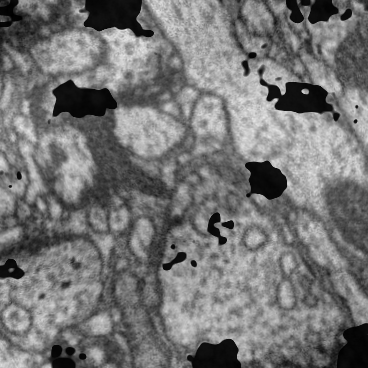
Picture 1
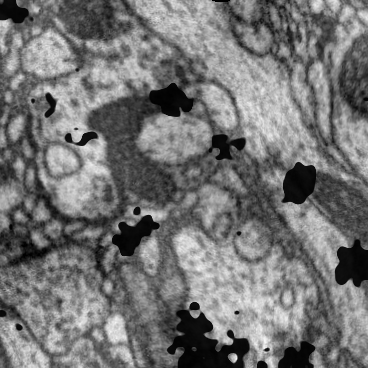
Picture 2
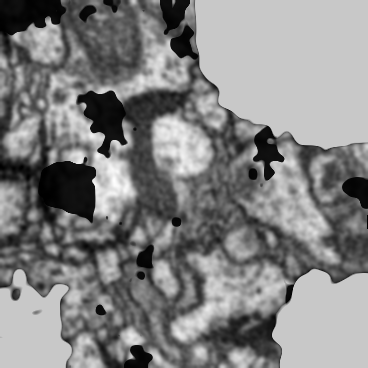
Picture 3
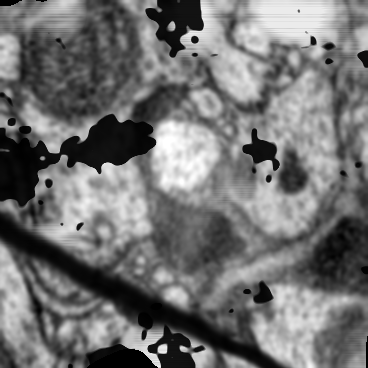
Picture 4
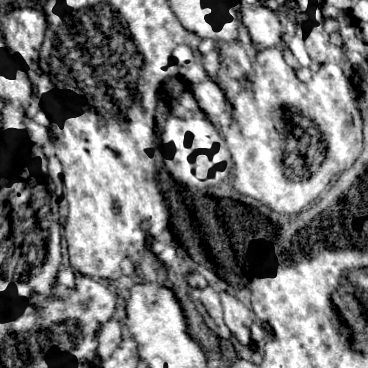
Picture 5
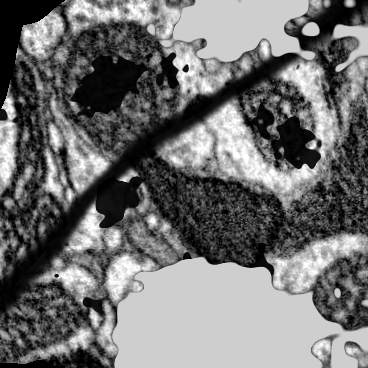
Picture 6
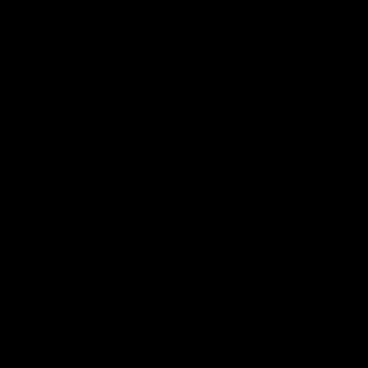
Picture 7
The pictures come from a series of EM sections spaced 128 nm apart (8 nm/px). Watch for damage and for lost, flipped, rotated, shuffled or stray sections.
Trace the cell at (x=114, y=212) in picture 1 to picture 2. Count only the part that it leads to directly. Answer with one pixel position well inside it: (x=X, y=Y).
(x=108, y=260)

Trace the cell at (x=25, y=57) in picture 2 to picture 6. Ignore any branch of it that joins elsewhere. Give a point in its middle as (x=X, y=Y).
(x=41, y=26)

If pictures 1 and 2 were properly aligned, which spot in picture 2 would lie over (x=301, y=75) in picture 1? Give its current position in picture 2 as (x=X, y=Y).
(x=298, y=79)

